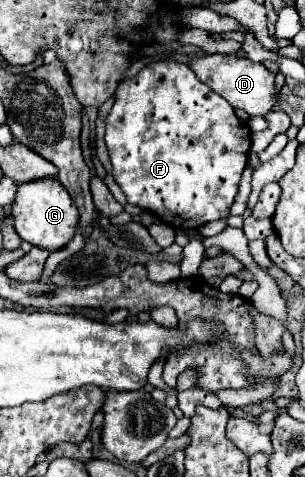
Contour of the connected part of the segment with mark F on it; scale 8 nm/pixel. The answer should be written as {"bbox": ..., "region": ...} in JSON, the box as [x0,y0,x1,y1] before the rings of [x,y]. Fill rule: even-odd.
{"bbox":[104,61,250,229],"region":[[[156,61],[118,85],[112,111],[106,117],[104,139],[114,181],[124,191],[128,203],[148,209],[176,229],[198,229],[228,215],[238,193],[240,175],[248,163],[250,135],[248,125],[236,117],[234,107],[204,85],[186,63]]]}

